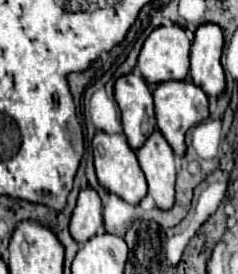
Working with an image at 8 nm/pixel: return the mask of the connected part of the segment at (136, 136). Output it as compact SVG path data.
M130 72L116 80L114 98L120 106L124 134L130 146L136 150L156 128L152 90L140 74Z

